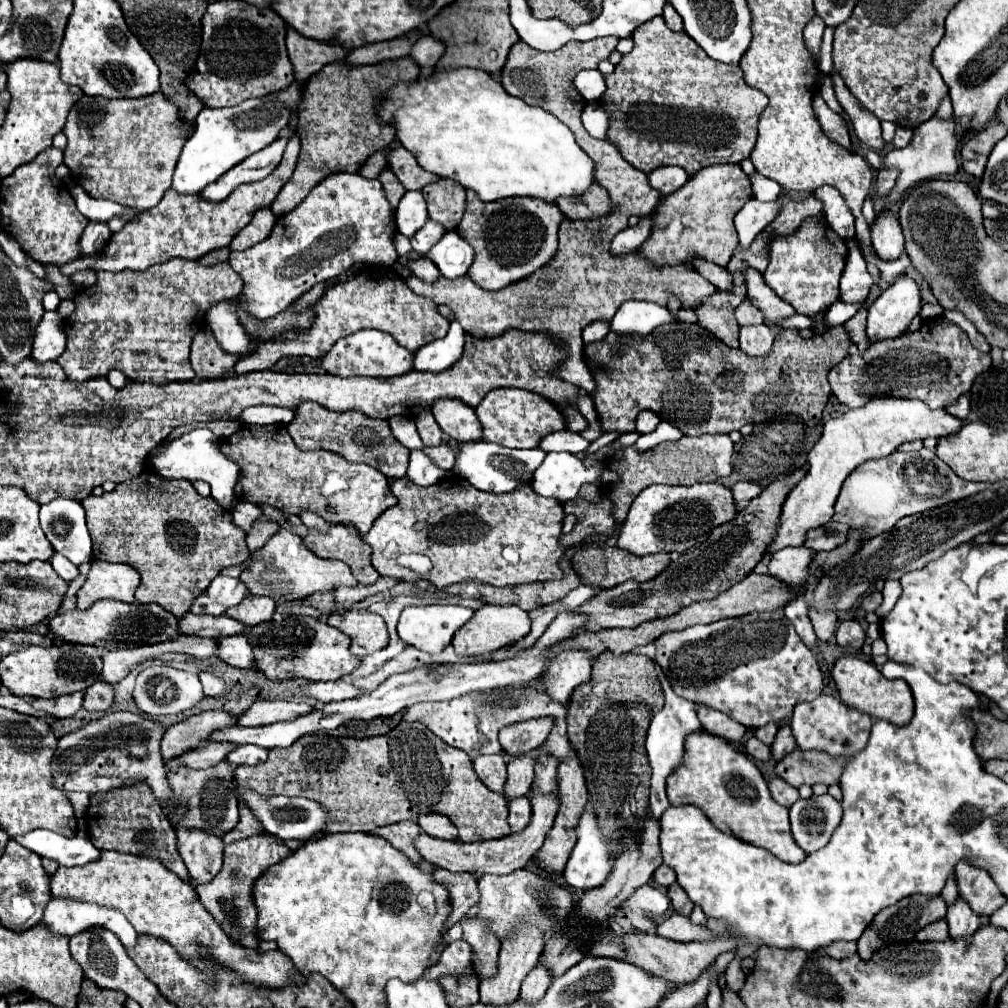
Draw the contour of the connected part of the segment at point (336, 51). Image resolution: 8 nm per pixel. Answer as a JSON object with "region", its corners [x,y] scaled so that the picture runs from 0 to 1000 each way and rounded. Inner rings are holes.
{"region":[[[286,28],[284,46],[286,46],[286,56],[292,65],[292,73],[294,73],[296,81],[308,79],[323,63],[341,60],[345,56],[345,50],[341,46],[304,38],[304,36],[296,34],[292,28]]]}

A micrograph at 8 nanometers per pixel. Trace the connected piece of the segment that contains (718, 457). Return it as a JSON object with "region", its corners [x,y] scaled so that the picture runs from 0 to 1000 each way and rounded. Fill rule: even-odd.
{"region":[[[696,431],[692,435],[677,433],[675,437],[667,440],[653,440],[651,444],[645,444],[641,450],[633,450],[629,442],[611,446],[607,454],[601,456],[603,464],[609,464],[615,470],[615,478],[607,480],[607,486],[601,486],[607,498],[611,500],[611,520],[617,520],[621,516],[623,504],[627,502],[629,494],[645,480],[679,480],[687,482],[690,478],[710,478],[710,474],[724,472],[726,468],[726,450],[728,450],[728,438],[722,431]]]}

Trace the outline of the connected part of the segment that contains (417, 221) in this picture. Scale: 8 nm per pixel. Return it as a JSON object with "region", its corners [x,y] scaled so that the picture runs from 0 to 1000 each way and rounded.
{"region":[[[404,189],[403,194],[397,198],[393,212],[391,212],[395,230],[399,230],[401,234],[409,234],[413,232],[425,218],[423,212],[423,198],[418,189]]]}

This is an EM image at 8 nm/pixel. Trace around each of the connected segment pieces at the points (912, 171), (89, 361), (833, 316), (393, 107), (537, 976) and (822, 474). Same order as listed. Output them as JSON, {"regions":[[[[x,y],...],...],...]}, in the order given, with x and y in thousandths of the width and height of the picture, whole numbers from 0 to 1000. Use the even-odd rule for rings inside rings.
{"regions":[[[[923,117],[917,123],[913,123],[907,129],[907,137],[903,141],[903,145],[895,147],[895,149],[883,149],[877,155],[877,167],[889,167],[891,169],[891,177],[889,183],[885,187],[885,190],[879,194],[879,208],[883,208],[889,200],[895,198],[895,194],[901,190],[901,187],[909,185],[915,179],[921,177],[929,177],[935,173],[948,173],[950,171],[950,161],[948,161],[948,145],[950,145],[950,135],[946,131],[948,123],[946,117],[942,121],[931,121],[931,117]]],[[[171,256],[147,266],[145,270],[95,270],[95,274],[97,278],[93,284],[79,286],[73,294],[75,308],[67,315],[63,315],[67,341],[60,355],[56,355],[65,373],[75,379],[83,379],[91,373],[105,373],[113,365],[123,369],[125,375],[133,379],[165,381],[192,377],[194,371],[188,363],[188,341],[192,331],[204,323],[204,310],[214,300],[234,296],[240,290],[240,276],[226,260],[202,264],[196,258]]],[[[833,298],[827,300],[827,304],[823,304],[823,308],[821,308],[819,313],[817,313],[821,325],[831,323],[831,321],[837,321],[837,317],[845,315],[853,304],[855,304],[855,302],[839,302],[839,300],[833,300]]],[[[458,67],[458,69],[446,69],[446,71],[438,71],[438,73],[429,73],[427,77],[411,81],[411,85],[405,85],[403,89],[391,89],[391,101],[387,101],[387,105],[383,105],[383,109],[387,109],[387,113],[391,113],[391,125],[395,125],[393,137],[399,141],[399,145],[403,149],[407,149],[411,153],[411,157],[415,159],[415,163],[421,169],[425,169],[429,173],[435,173],[438,177],[446,177],[446,179],[458,183],[460,187],[470,188],[474,192],[474,196],[480,198],[480,200],[488,200],[488,198],[496,198],[496,196],[504,196],[504,194],[538,196],[540,200],[546,200],[546,202],[552,202],[556,196],[563,196],[565,200],[573,200],[581,192],[581,188],[591,181],[591,167],[593,165],[581,151],[577,151],[577,147],[571,143],[569,133],[563,129],[563,125],[560,125],[550,113],[542,111],[540,107],[526,105],[518,97],[502,93],[498,83],[488,79],[488,75],[482,73],[480,69]]],[[[536,954],[518,974],[518,984],[516,984],[516,992],[520,992],[522,996],[532,996],[534,992],[540,990],[544,978],[548,974],[546,964],[540,960],[540,956]]],[[[867,395],[855,405],[847,405],[831,415],[823,415],[817,421],[813,437],[802,448],[800,472],[786,484],[786,488],[782,490],[776,502],[772,530],[764,540],[762,550],[780,542],[796,542],[800,528],[804,524],[819,520],[827,510],[827,498],[833,490],[837,476],[853,460],[885,450],[895,438],[917,437],[921,433],[927,435],[940,433],[944,429],[950,429],[954,421],[956,417],[938,411],[938,407],[935,405],[923,407],[913,397],[895,397],[895,395]]]]}

